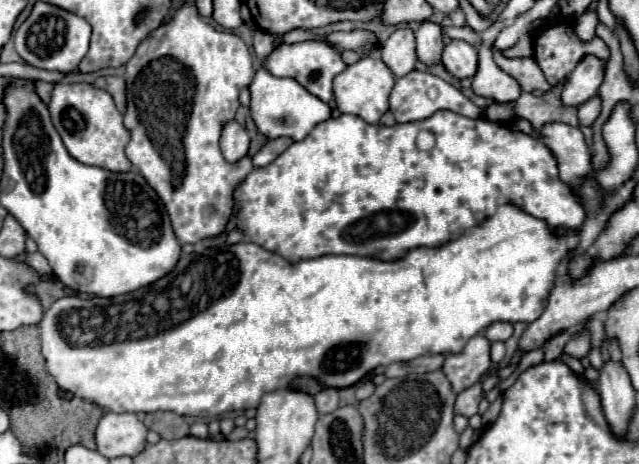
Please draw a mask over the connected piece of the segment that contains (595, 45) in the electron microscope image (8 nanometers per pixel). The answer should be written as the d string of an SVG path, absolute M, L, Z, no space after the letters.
M569 18L551 22L547 28L543 28L535 36L535 62L543 70L549 84L557 84L559 80L567 78L573 72L573 68L579 64L579 60L587 54L593 54L601 60L607 60L609 58L609 48L605 46L605 42L601 42L601 38L593 38L591 42L581 42L575 34L575 24L569 22Z

